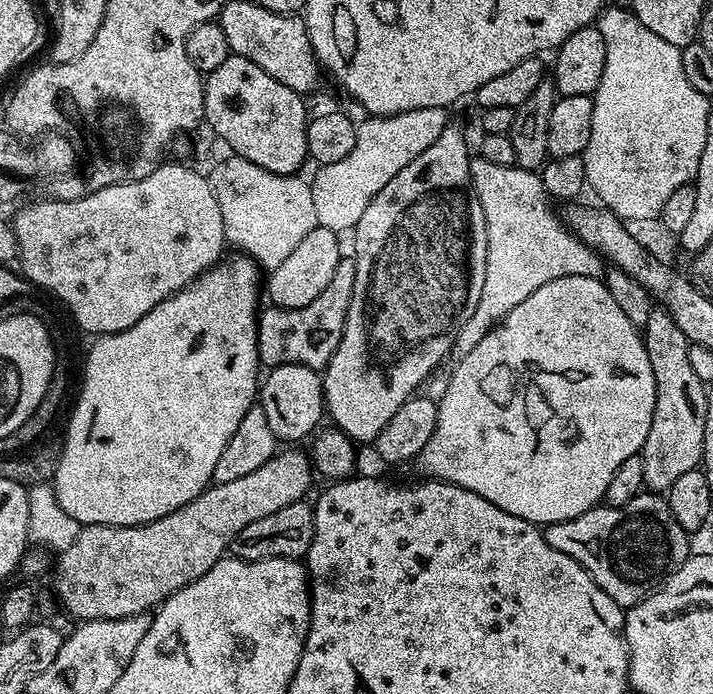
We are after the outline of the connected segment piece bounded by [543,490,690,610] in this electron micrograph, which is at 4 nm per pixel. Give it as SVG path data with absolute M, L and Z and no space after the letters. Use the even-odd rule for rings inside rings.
M651 490L641 492L630 502L626 502L626 506L597 506L586 510L586 514L578 514L578 518L554 522L547 525L543 533L546 542L550 542L554 550L570 554L574 562L581 564L596 579L596 585L606 590L606 594L614 598L617 606L625 610L633 608L639 600L659 588L664 579L674 570L678 570L678 566L682 566L682 562L690 555L689 533L685 532L682 526L678 526L667 499Z

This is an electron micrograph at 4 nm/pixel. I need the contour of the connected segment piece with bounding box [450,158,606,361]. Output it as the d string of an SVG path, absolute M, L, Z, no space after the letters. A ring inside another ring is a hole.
M479 158L472 161L472 185L478 194L478 202L482 202L482 214L486 218L486 278L482 282L482 294L478 297L478 306L474 306L474 314L466 318L462 330L458 330L456 341L452 343L450 353L453 361L466 358L482 338L497 324L518 302L523 302L538 290L538 286L546 286L546 282L554 282L554 278L570 278L571 276L603 277L606 272L605 261L590 246L572 233L559 215L552 213L553 205L544 191L539 175L535 171L519 166L507 168L494 166L494 162L486 162Z

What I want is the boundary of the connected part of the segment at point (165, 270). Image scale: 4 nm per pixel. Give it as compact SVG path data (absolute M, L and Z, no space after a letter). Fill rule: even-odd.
M161 163L159 168L141 180L126 180L119 184L107 184L105 188L93 188L85 191L85 196L76 196L73 200L36 200L33 204L26 205L16 217L11 217L12 232L16 236L18 265L20 264L21 268L19 271L35 287L37 284L38 287L53 292L72 311L77 324L75 327L81 333L92 332L91 334L96 336L109 336L111 332L121 332L134 326L138 318L150 314L154 306L158 306L176 292L182 291L194 278L198 278L208 268L213 268L216 261L225 255L226 241L222 210L218 210L218 198L214 198L214 190L210 186L208 176L205 173L195 172L194 169L187 168L184 164L168 163Z

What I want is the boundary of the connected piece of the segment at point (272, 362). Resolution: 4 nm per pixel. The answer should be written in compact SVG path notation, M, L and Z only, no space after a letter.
M344 254L338 262L338 270L334 270L334 278L330 278L330 286L326 286L326 290L322 290L322 294L318 294L310 306L265 307L259 313L256 325L261 365L268 370L287 364L301 364L317 370L327 368L334 350L338 350L338 342L346 326L346 314L354 294L355 281L356 261L351 255Z

